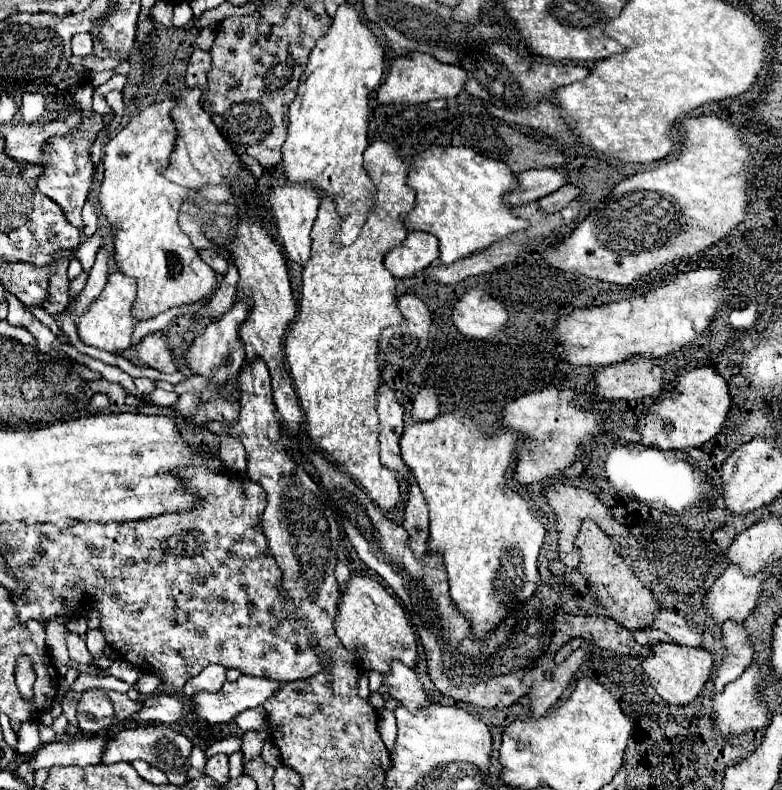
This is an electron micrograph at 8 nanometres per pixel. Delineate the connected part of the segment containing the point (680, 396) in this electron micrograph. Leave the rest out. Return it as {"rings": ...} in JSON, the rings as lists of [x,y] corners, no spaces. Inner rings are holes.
{"rings":[[[687,368],[677,376],[675,388],[671,388],[661,400],[649,406],[645,418],[641,418],[641,442],[659,450],[687,450],[701,448],[715,438],[731,410],[731,396],[727,382],[711,368]]]}

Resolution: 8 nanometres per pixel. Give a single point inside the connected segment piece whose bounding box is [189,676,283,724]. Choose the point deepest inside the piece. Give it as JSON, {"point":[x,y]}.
{"point":[235,697]}

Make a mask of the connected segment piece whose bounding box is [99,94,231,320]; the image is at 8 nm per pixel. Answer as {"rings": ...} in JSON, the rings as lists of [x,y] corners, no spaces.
{"rings":[[[175,94],[151,104],[105,146],[105,178],[99,190],[99,204],[111,226],[119,226],[113,248],[119,270],[137,280],[137,298],[133,304],[133,316],[137,320],[153,318],[175,306],[201,302],[209,298],[217,286],[215,270],[201,260],[187,234],[179,230],[177,216],[183,202],[229,202],[231,188],[227,184],[211,184],[201,190],[187,190],[163,176],[161,170],[169,166],[179,134],[171,118],[175,104],[179,104]]]}

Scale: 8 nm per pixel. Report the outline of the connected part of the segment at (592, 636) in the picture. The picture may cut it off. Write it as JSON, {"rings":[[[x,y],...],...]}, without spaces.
{"rings":[[[557,614],[553,624],[555,624],[555,632],[553,632],[549,652],[557,652],[567,640],[581,636],[585,640],[595,642],[595,646],[611,650],[615,654],[651,656],[651,648],[637,644],[633,632],[621,628],[621,624],[617,624],[613,618]]]}

